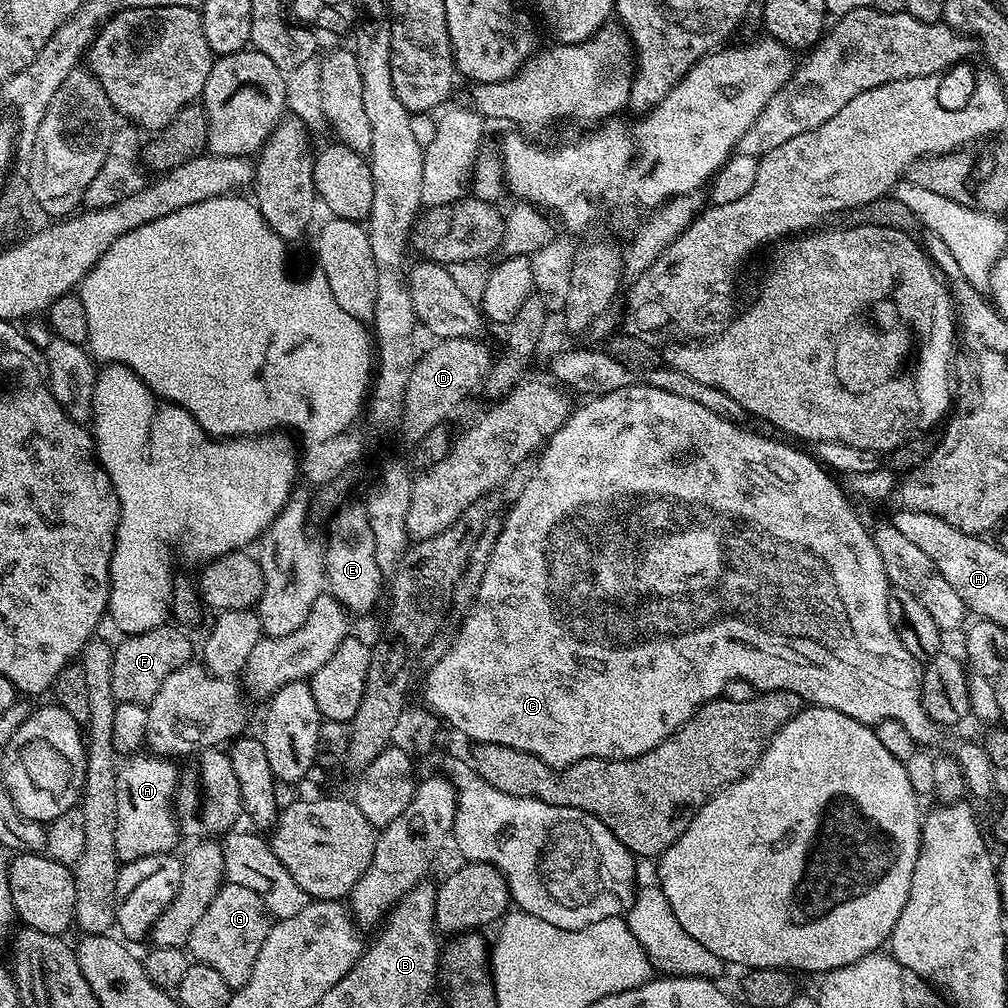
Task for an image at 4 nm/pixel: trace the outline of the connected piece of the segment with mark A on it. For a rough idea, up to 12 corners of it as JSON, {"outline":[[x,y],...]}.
{"outline":[[155,754],[116,774],[121,862],[171,853],[178,768]]}

